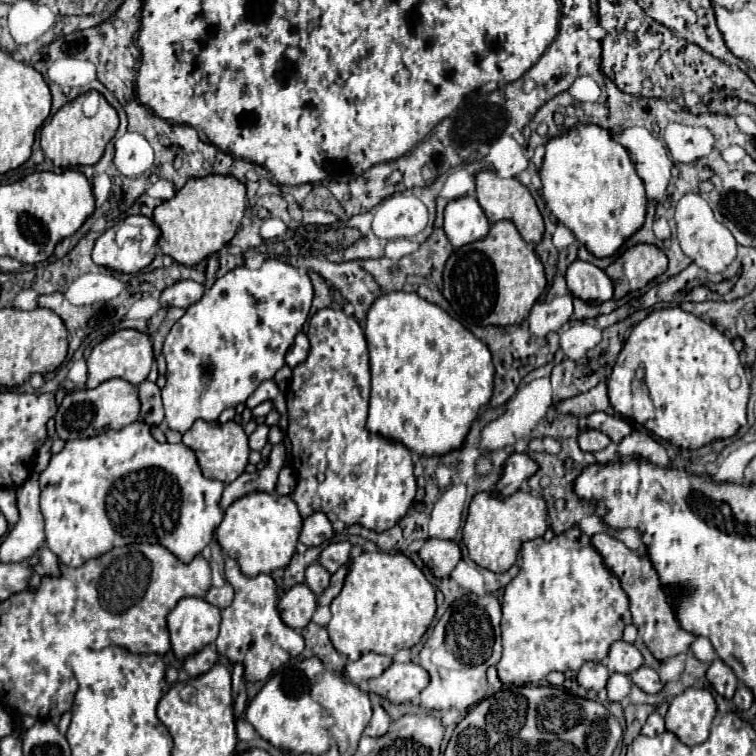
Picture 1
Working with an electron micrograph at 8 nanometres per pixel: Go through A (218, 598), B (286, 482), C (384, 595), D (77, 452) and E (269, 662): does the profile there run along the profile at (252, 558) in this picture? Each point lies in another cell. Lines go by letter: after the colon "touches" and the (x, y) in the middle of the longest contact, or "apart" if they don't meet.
A: apart
B: touches (282, 494)
C: apart
D: touches (218, 525)
E: touches (242, 571)

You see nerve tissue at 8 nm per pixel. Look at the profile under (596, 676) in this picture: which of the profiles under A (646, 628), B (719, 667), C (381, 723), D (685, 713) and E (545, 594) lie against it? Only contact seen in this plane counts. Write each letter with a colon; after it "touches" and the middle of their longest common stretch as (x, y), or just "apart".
A: apart
B: apart
C: apart
D: apart
E: touches (588, 661)

